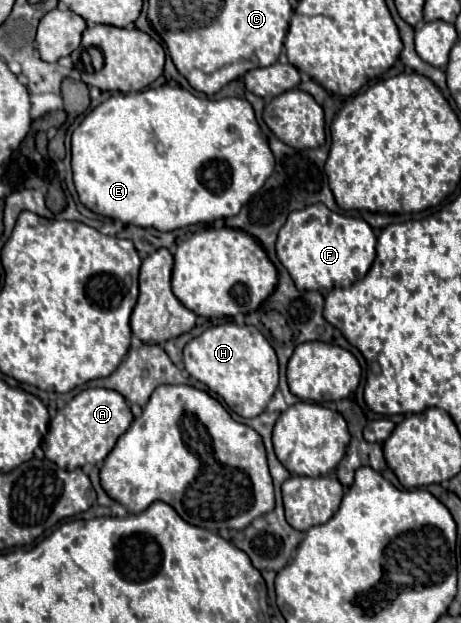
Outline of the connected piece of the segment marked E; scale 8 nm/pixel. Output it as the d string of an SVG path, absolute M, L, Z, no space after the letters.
M173 80L155 90L116 92L93 108L73 132L71 156L73 180L83 206L95 214L159 232L235 216L275 166L273 152L247 100L197 98Z

